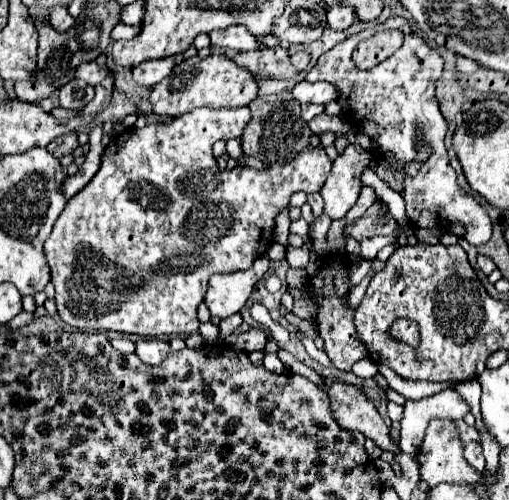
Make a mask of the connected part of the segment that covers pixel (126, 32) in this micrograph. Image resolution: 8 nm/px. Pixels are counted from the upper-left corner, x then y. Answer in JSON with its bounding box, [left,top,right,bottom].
[111,23,139,41]

